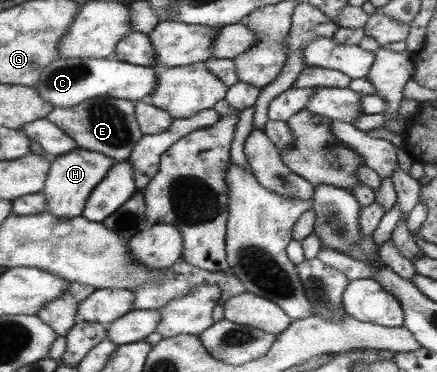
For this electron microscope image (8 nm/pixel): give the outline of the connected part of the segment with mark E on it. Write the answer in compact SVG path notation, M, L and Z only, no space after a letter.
M114 97L89 98L70 108L54 107L45 119L72 138L76 147L90 152L100 152L115 163L127 160L134 144L143 135L134 118L133 101Z

